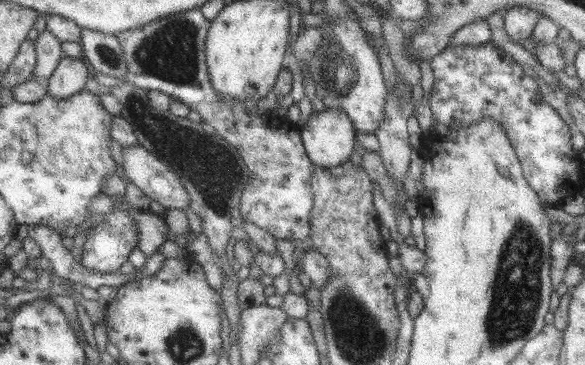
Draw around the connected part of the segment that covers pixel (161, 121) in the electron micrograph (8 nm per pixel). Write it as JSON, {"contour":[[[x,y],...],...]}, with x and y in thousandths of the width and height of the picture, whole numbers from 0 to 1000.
{"contour":[[[212,216],[209,230],[190,244],[190,255],[207,282],[210,321],[231,351],[238,392],[275,438],[282,438],[284,452],[309,490],[330,540],[326,570],[344,600],[345,638],[352,644],[366,704],[374,701],[374,710],[369,710],[369,726],[379,742],[378,803],[381,841],[395,899],[393,923],[398,934],[410,934],[414,849],[409,836],[409,778],[412,767],[407,767],[403,756],[405,742],[397,737],[391,696],[398,666],[395,573],[409,570],[427,490],[427,468],[421,458],[414,419],[374,367],[354,364],[347,353],[347,332],[337,337],[318,321],[294,312],[291,304],[275,307],[263,296],[255,244],[234,238]]]}

